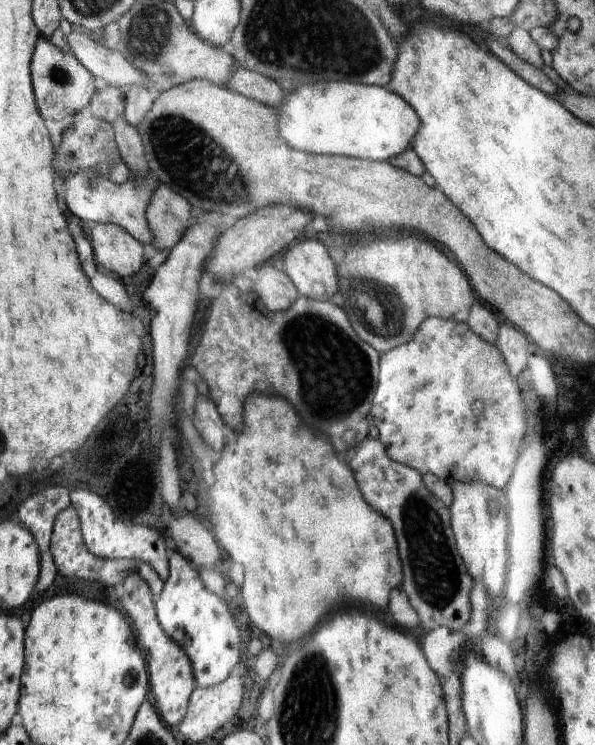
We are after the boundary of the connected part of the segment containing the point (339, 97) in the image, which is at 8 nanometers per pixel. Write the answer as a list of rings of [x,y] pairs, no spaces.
[[[318,81],[288,91],[280,114],[280,136],[287,145],[317,155],[344,155],[390,161],[412,148],[420,118],[388,88],[348,81]]]

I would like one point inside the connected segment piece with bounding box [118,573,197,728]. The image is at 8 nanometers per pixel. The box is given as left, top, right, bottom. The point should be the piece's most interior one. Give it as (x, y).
(171, 678)

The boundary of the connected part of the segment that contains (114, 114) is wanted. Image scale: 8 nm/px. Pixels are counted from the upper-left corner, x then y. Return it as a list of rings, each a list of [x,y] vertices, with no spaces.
[[[108,85],[104,90],[97,90],[91,98],[87,113],[97,119],[113,123],[125,114],[124,93],[119,87],[112,85]]]

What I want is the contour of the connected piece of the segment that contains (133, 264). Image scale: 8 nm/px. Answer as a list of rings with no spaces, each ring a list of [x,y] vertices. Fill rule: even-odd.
[[[97,223],[91,245],[97,264],[120,276],[136,274],[146,263],[144,245],[116,223]]]

